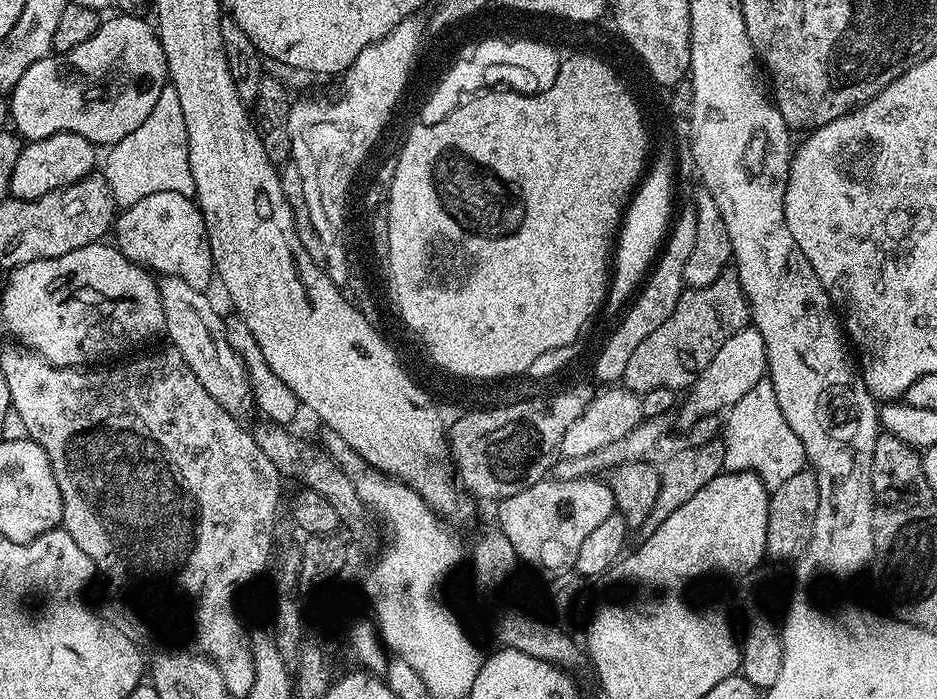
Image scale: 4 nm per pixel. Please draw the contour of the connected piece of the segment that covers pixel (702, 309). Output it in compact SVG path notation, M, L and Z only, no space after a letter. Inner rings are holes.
M725 272L710 286L685 289L670 318L643 340L638 350L634 350L630 362L626 362L623 387L637 394L659 388L691 388L700 372L713 361L723 342L747 327L749 320L748 299L735 273Z

